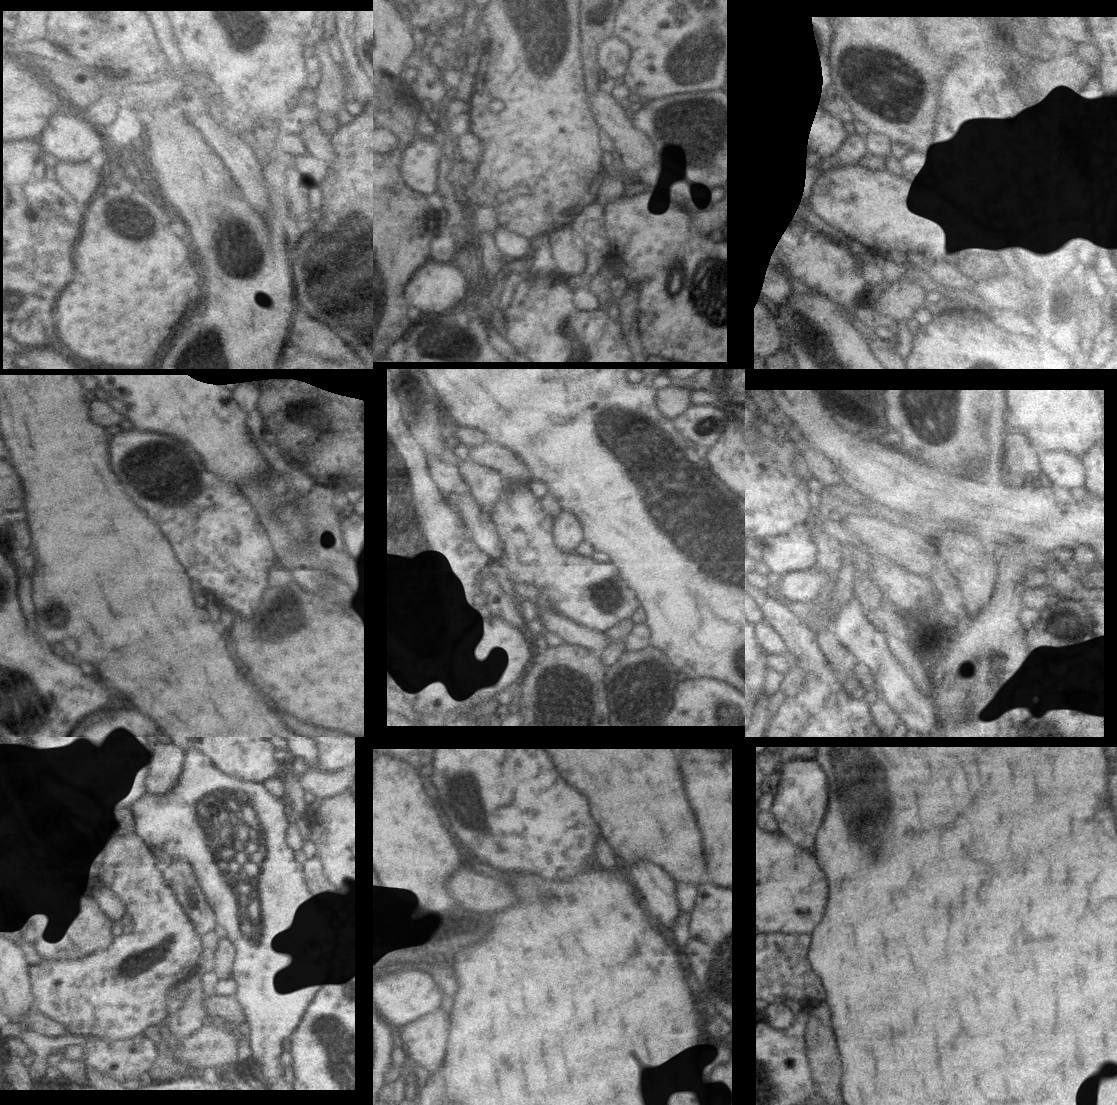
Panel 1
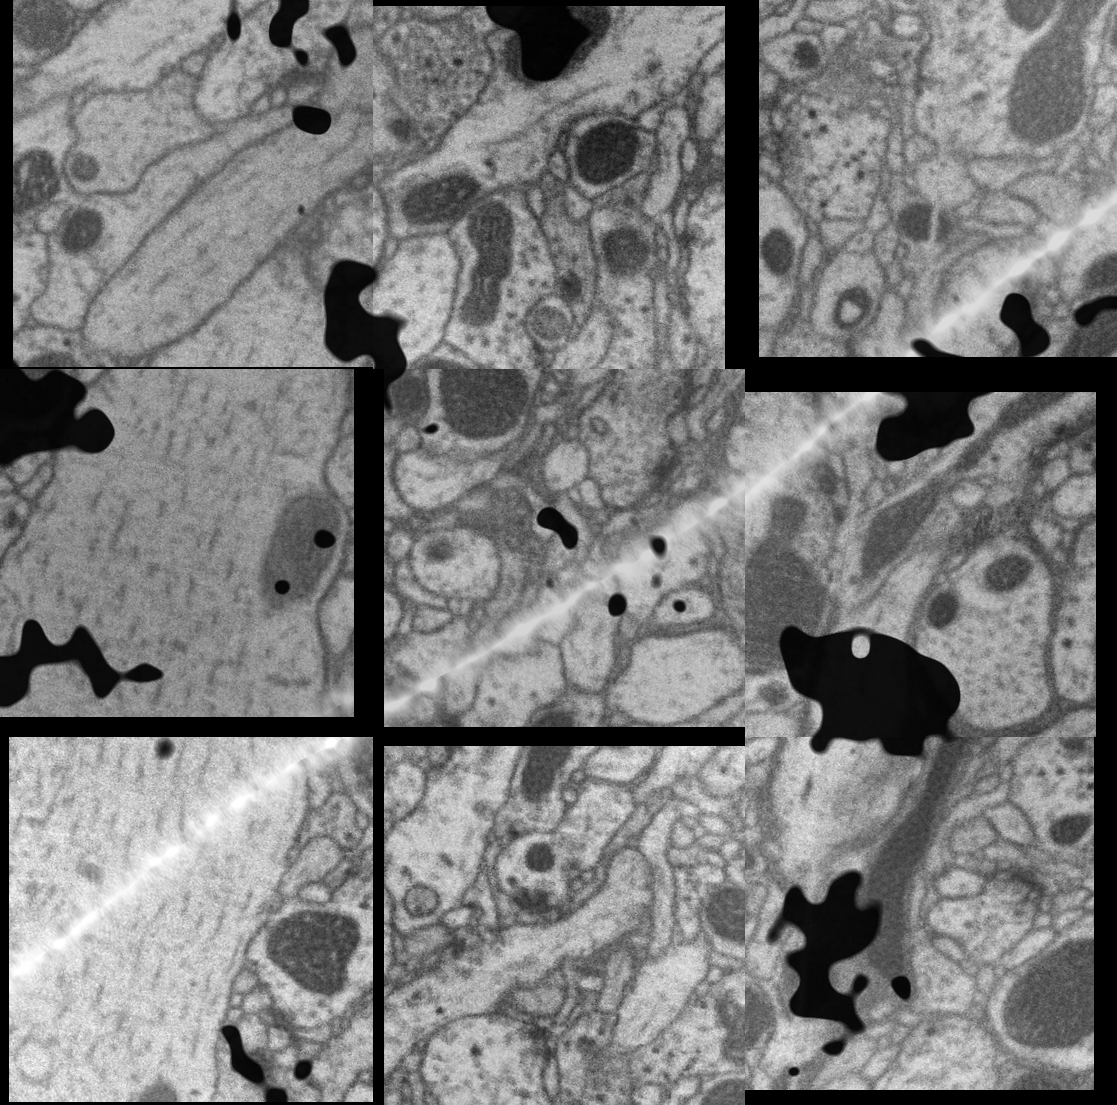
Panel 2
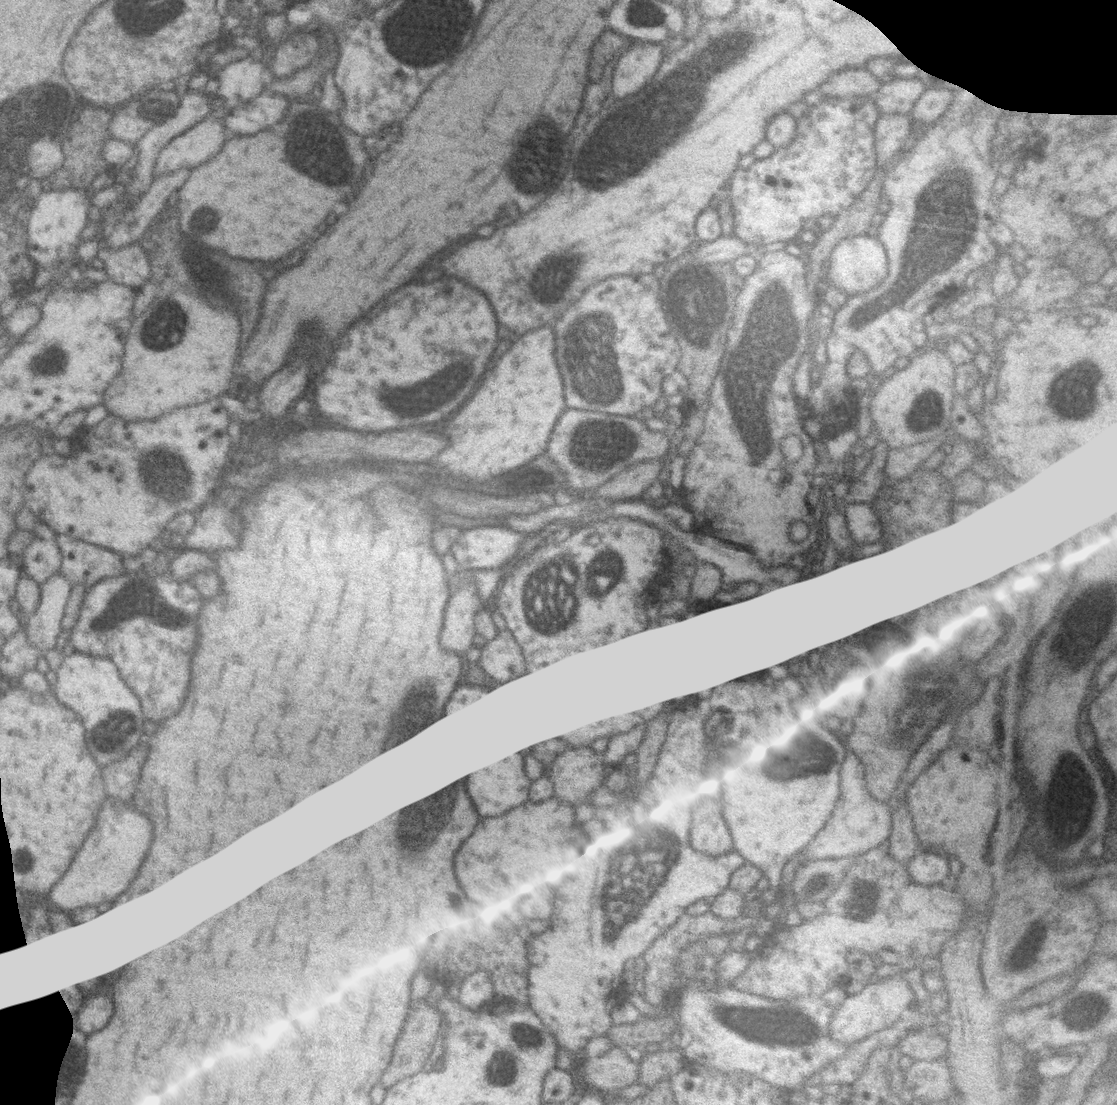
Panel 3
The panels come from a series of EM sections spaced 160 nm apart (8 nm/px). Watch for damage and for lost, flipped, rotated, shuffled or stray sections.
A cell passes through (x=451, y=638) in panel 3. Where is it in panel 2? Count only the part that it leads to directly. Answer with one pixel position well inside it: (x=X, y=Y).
(x=341, y=472)

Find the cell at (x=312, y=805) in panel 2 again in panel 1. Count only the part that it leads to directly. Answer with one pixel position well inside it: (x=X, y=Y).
(x=783, y=889)

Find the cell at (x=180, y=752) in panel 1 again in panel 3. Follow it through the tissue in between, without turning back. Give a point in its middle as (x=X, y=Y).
(x=708, y=835)

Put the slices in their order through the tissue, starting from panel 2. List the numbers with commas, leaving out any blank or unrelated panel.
2, 1, 3

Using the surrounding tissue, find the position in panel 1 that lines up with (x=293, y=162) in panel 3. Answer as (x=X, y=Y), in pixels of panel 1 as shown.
(x=295, y=631)

